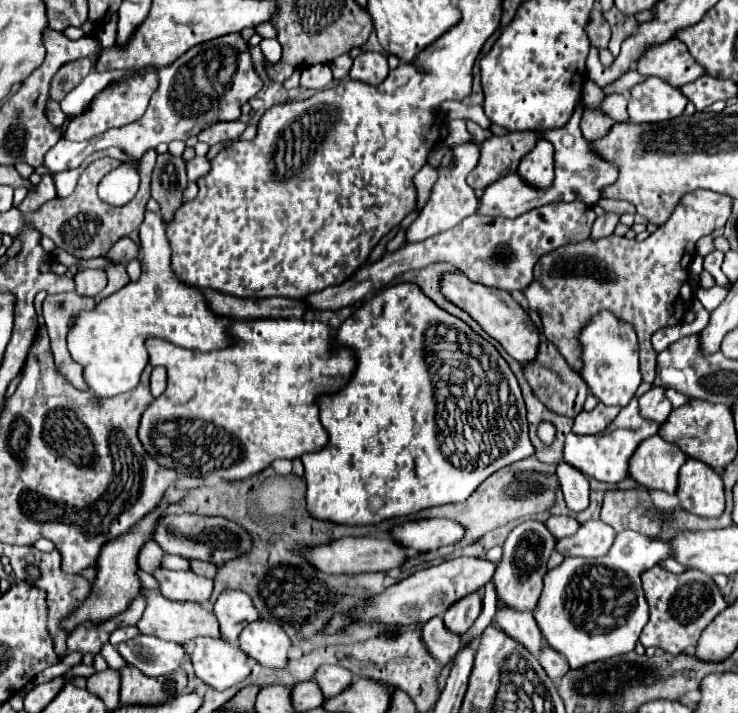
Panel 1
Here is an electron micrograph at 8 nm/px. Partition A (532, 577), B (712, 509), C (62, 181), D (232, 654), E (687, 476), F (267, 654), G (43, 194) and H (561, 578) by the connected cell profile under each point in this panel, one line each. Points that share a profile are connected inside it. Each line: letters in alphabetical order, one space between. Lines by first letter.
A
B E
C
D
F
G
H

